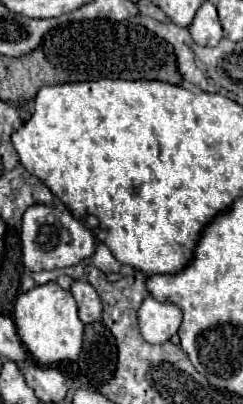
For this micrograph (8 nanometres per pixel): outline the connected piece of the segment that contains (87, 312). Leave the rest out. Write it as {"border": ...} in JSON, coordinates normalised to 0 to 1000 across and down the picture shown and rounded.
{"border":[[[313,693],[296,703],[296,718],[288,723],[313,738],[321,777],[329,777],[329,792],[346,802],[370,802],[370,797],[412,792],[412,782],[420,782],[420,748],[412,748],[412,733],[395,728],[395,718],[362,698]]]}

